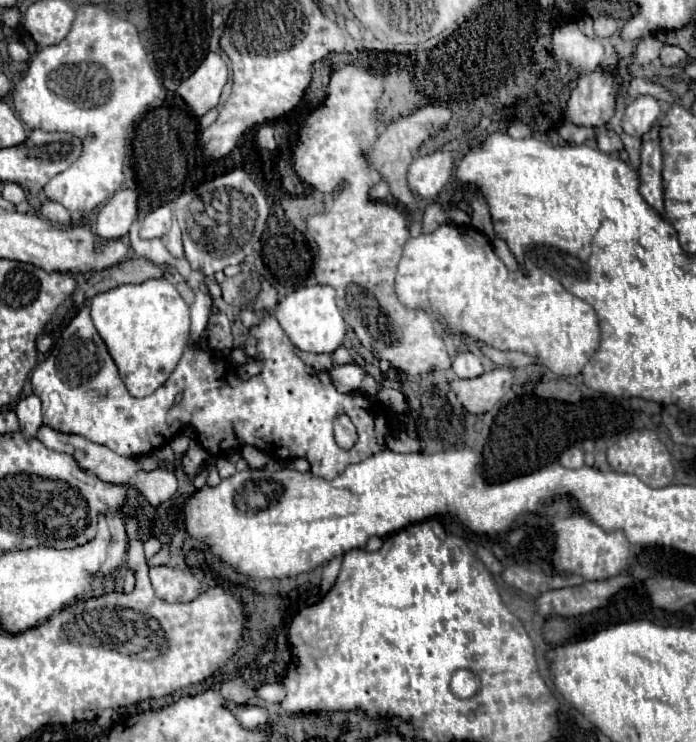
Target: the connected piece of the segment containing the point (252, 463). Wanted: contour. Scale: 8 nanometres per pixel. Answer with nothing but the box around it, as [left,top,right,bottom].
[241,446,269,468]

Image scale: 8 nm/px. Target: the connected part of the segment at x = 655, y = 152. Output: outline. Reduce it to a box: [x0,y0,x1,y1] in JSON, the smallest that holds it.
[639,140,663,216]

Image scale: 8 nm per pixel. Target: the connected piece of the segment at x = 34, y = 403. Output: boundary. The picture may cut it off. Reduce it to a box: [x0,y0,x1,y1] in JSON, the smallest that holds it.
[17,394,43,440]

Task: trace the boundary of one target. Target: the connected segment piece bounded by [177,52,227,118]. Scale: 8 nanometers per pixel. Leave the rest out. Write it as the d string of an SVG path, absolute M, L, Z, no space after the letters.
M209 54L201 66L181 82L177 94L187 102L191 112L201 118L219 104L221 90L227 82L227 64L219 54Z

